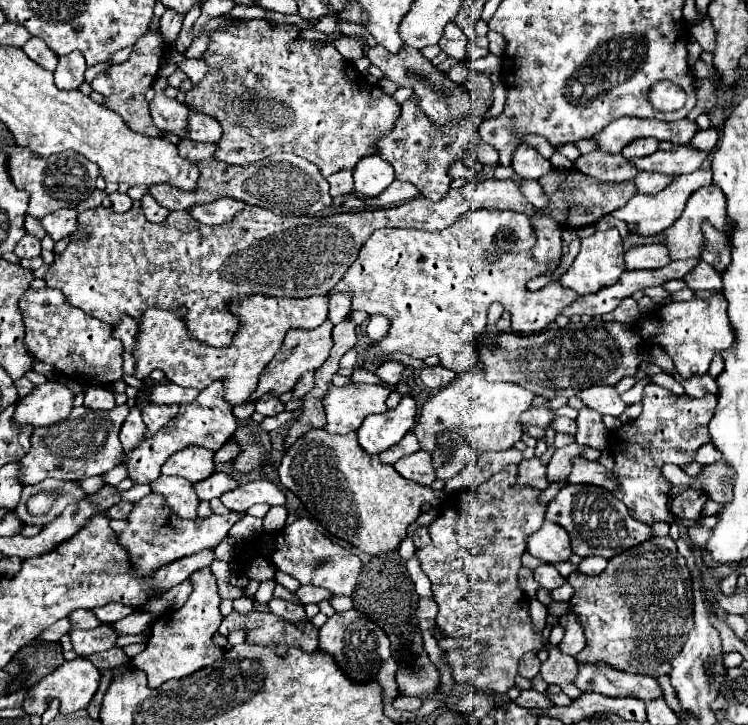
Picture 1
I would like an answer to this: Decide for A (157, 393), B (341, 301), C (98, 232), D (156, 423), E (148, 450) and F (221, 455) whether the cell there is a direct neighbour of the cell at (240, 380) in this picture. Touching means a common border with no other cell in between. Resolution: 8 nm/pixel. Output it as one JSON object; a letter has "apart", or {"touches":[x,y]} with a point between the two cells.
{"A":{"touches":[185,386]},"B":{"touches":[328,306]},"C":{"touches":[231,310]},"D":"apart","E":{"touches":[222,392]},"F":"apart"}

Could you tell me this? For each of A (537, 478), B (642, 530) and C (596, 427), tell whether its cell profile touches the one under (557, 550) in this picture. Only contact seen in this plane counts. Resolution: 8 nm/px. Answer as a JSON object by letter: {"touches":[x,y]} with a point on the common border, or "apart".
{"A":"apart","B":{"touches":[565,530]},"C":"apart"}

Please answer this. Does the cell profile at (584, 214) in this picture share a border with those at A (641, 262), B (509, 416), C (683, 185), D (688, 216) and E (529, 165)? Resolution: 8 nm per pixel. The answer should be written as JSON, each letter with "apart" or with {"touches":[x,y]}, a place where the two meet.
{"A":"apart","B":"apart","C":{"touches":[625,203]},"D":"apart","E":{"touches":[546,174]}}

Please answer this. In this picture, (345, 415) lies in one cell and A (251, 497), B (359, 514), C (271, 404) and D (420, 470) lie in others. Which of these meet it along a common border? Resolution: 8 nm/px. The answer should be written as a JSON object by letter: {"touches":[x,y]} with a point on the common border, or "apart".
{"A":"apart","B":{"touches":[337,433]},"C":"apart","D":"apart"}

